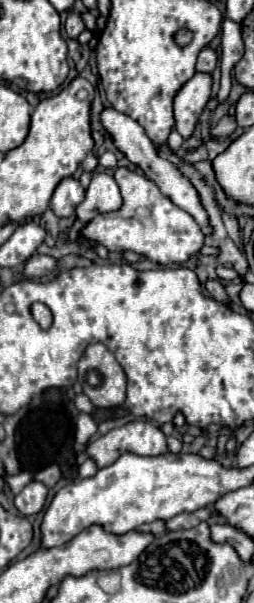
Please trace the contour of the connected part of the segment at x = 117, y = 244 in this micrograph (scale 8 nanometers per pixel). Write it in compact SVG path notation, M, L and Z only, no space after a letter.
M127 167L115 171L115 181L123 195L123 207L115 213L101 213L89 221L83 235L93 243L103 243L109 251L135 251L153 263L185 263L203 247L203 233L191 215L173 205L145 175L137 175Z

